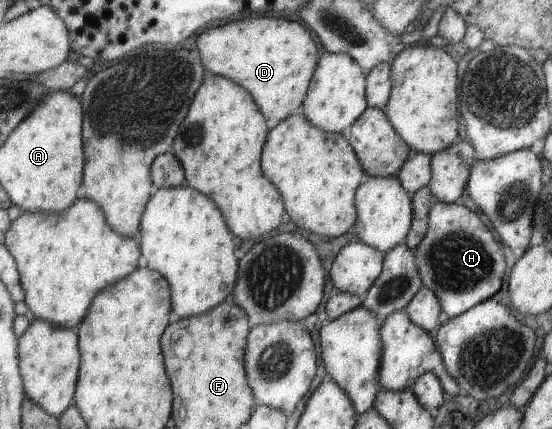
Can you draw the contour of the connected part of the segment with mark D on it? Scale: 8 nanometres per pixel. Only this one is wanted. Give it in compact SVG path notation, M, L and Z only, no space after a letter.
M244 17L230 21L222 27L210 27L198 35L196 45L203 69L242 87L258 107L268 129L300 110L318 61L318 49L307 27L284 17Z

